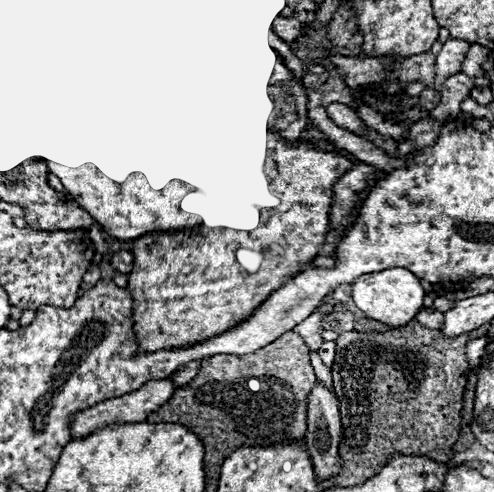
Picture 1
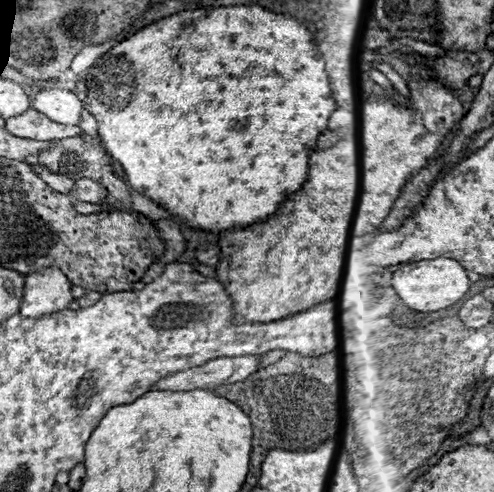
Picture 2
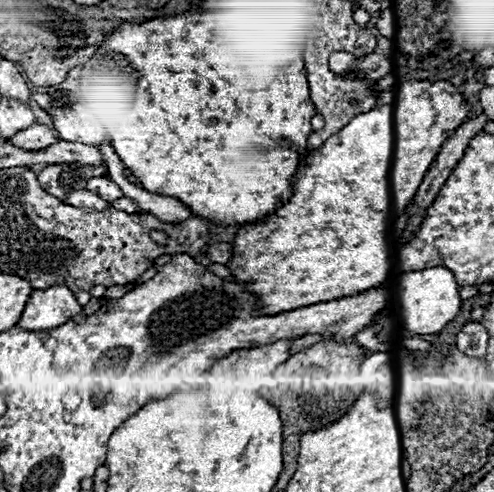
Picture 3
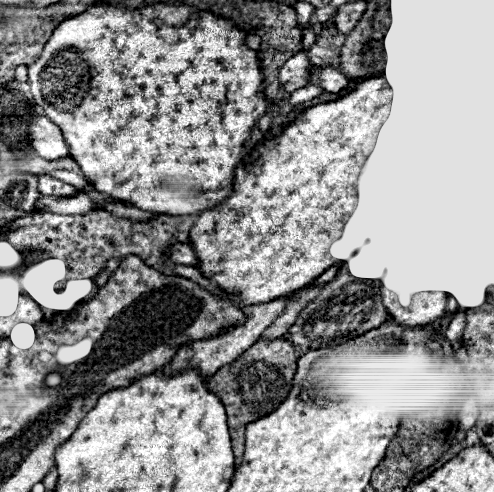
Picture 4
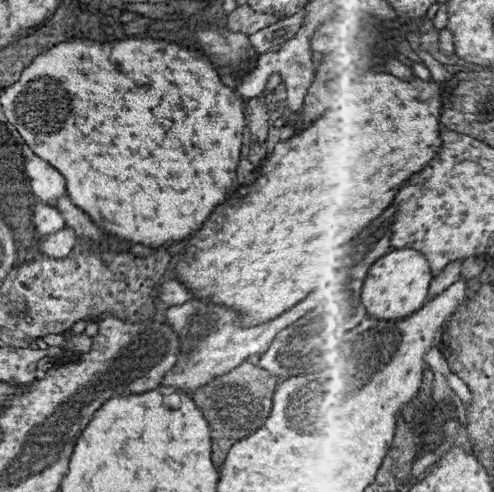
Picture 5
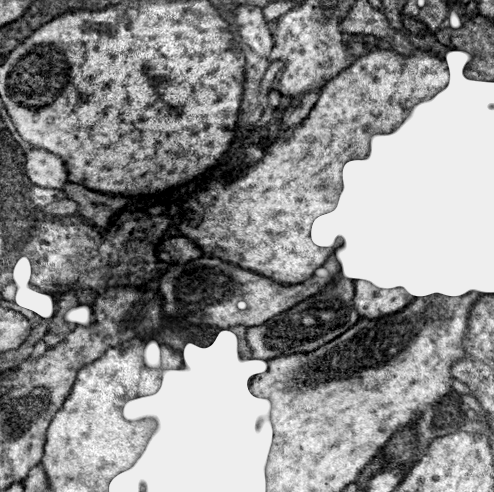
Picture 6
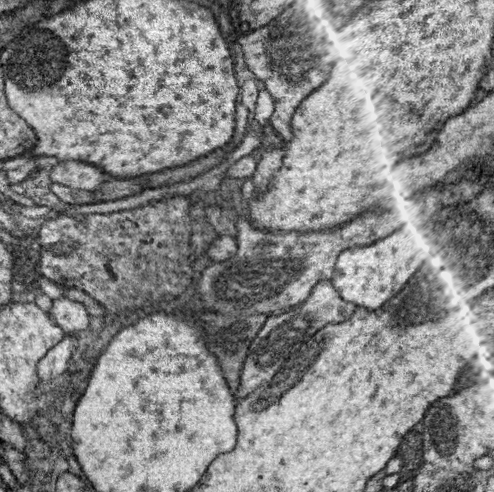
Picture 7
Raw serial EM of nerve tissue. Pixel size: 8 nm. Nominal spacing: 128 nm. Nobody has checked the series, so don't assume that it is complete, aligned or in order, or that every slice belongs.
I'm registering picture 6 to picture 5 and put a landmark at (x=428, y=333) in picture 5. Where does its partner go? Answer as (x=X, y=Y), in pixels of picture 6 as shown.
(x=425, y=337)

